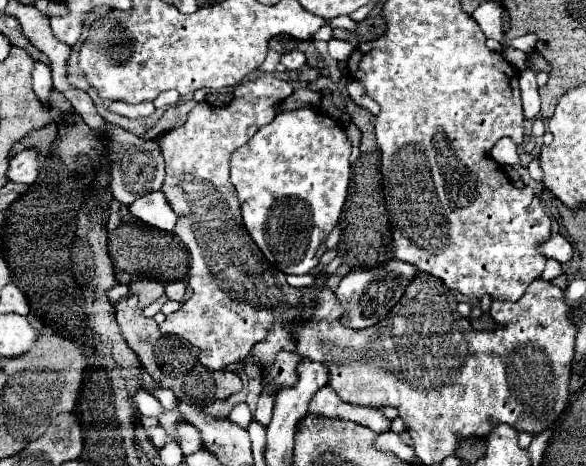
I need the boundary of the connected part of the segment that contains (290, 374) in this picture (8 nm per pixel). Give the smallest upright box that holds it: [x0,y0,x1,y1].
[262,351,300,387]

